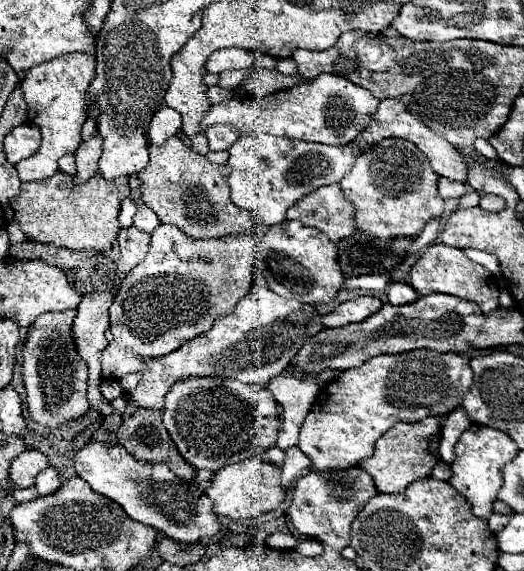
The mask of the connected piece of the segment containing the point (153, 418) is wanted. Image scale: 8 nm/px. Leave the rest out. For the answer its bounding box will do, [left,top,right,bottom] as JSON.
[118,407,196,481]

